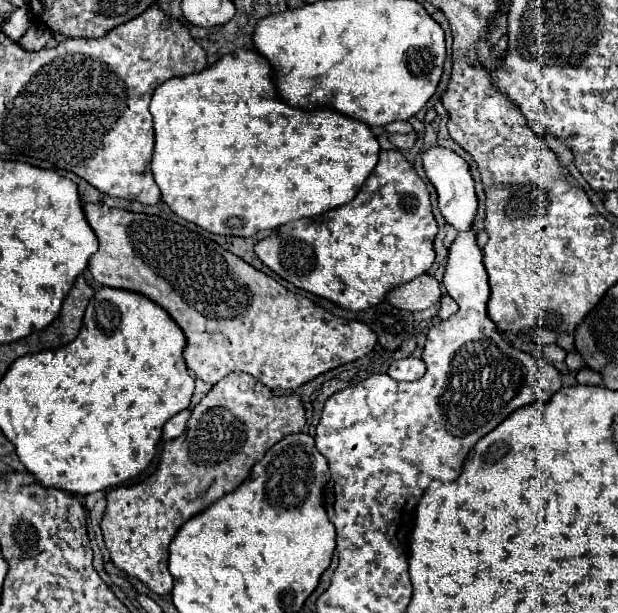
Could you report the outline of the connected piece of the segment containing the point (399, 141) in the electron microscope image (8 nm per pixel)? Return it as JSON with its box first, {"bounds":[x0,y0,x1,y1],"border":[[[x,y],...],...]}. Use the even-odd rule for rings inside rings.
{"bounds":[389,131,417,150],"border":[[[415,131],[410,134],[391,134],[389,137],[390,142],[401,150],[410,149],[414,146],[417,137]]]}

